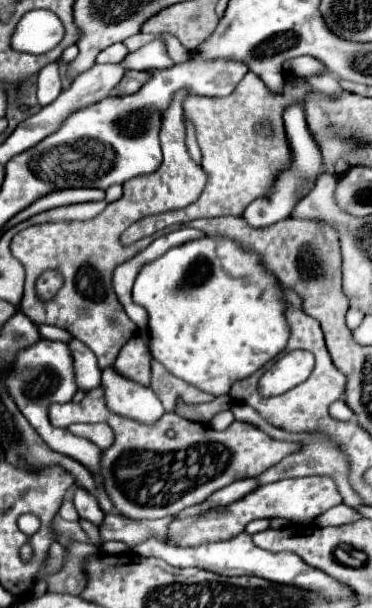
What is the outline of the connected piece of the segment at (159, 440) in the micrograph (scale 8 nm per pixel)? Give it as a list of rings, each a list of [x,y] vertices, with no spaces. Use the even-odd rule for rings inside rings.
[[[96,386],[90,390],[82,402],[68,402],[68,404],[50,404],[48,408],[50,422],[58,428],[68,428],[74,422],[106,422],[114,430],[114,444],[102,452],[102,476],[104,476],[104,486],[106,494],[114,502],[114,506],[128,518],[134,520],[144,520],[144,518],[164,518],[164,516],[176,516],[180,510],[188,506],[196,506],[204,502],[212,492],[242,480],[242,478],[254,478],[268,470],[282,459],[294,452],[298,452],[296,442],[286,442],[286,440],[274,440],[256,426],[248,422],[232,422],[226,430],[216,432],[214,428],[200,424],[200,422],[190,422],[178,414],[164,414],[158,422],[154,424],[142,424],[134,422],[132,418],[122,418],[114,412],[108,410],[104,402],[104,390],[102,386]],[[166,430],[174,430],[176,436],[168,438]]]

